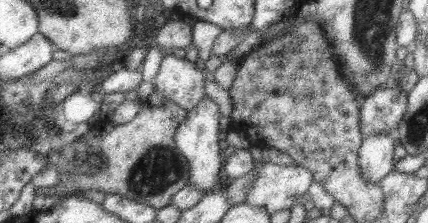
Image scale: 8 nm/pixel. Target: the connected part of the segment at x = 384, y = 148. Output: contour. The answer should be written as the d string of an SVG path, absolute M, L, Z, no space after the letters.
M378 133L363 138L358 149L360 177L371 183L379 183L393 170L393 133Z

